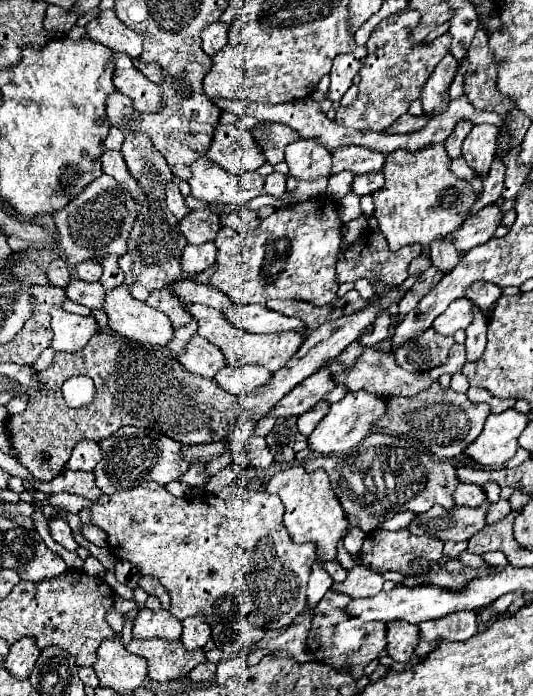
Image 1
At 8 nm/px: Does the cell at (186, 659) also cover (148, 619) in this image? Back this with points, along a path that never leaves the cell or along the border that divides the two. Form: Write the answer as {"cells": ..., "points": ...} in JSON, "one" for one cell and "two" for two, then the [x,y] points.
{"cells":"two","points":[[133,638],[140,638],[143,640],[151,638],[166,638],[167,640],[181,639]]}

